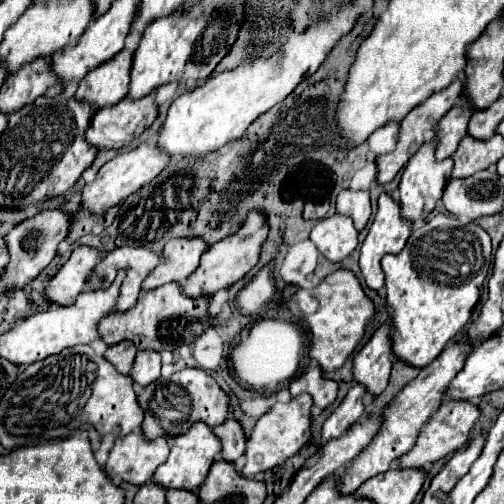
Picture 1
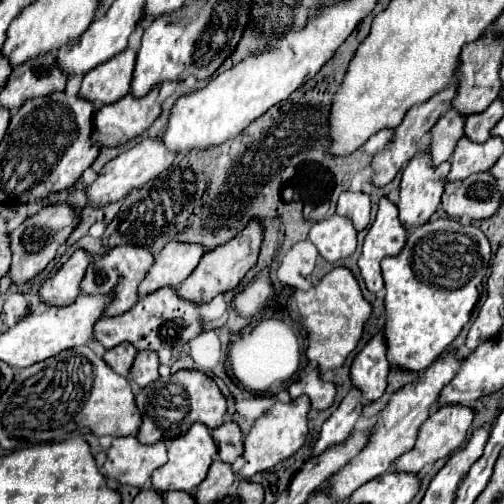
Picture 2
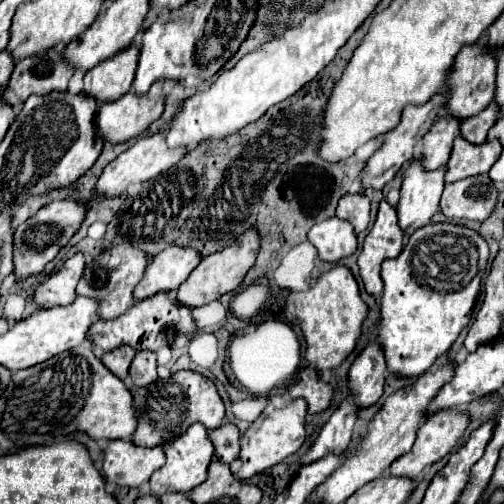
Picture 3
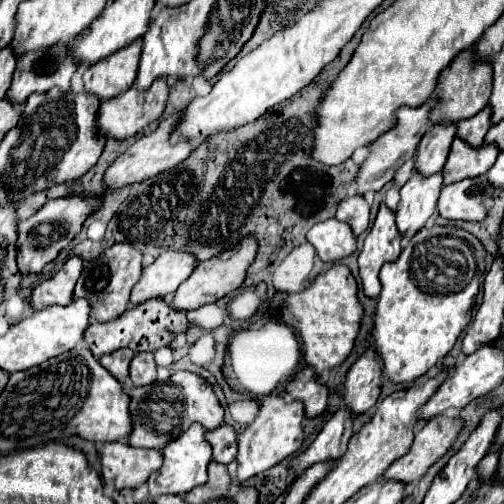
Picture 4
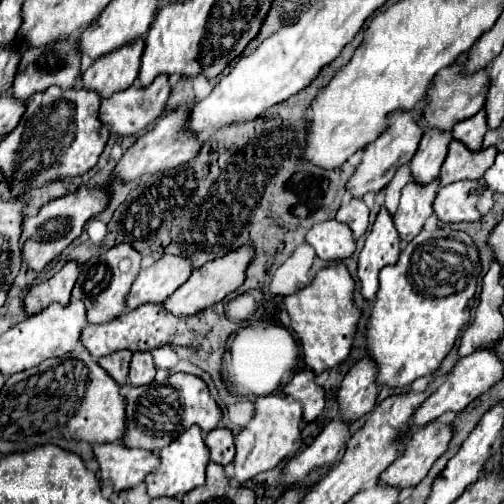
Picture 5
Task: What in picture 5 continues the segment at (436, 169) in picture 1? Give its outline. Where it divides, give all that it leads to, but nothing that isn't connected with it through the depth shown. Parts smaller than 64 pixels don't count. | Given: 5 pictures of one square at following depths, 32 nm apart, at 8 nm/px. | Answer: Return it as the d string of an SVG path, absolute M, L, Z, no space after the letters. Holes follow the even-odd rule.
M434 180L424 188L420 188L420 184L416 182L408 182L402 188L400 206L394 216L394 226L400 234L400 240L410 242L422 232L426 218L432 216L432 200L436 198L436 192L438 180Z

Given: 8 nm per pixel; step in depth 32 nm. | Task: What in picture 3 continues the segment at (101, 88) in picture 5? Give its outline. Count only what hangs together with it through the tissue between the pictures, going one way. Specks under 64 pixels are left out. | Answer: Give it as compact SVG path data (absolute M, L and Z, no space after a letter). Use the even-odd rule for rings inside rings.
M132 44L90 68L84 74L84 94L96 98L98 104L120 98L132 86L138 54L140 46Z

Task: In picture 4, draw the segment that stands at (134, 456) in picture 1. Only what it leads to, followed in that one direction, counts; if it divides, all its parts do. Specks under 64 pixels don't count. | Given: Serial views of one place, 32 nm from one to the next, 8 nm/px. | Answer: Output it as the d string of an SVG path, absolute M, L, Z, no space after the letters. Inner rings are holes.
M106 442L96 446L102 462L102 478L112 480L116 490L136 488L148 480L148 476L160 468L160 452L148 452L146 448L128 448L124 442Z

